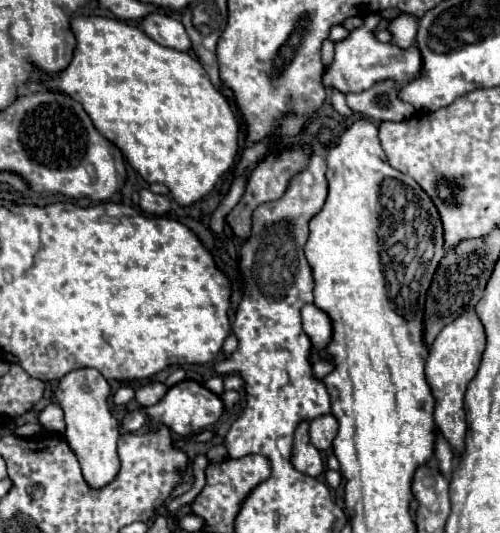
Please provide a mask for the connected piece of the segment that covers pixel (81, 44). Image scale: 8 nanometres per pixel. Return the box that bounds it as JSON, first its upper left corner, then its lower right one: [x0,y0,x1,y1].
[45,17,239,205]

